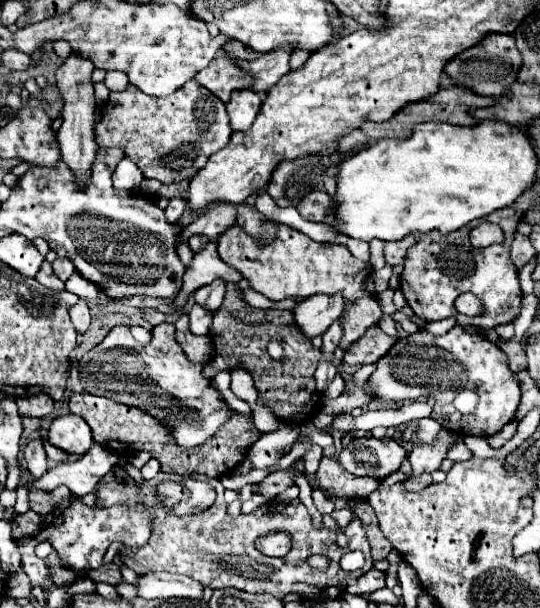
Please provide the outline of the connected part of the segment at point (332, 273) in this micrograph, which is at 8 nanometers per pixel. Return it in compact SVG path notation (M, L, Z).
M235 224L217 238L217 248L219 248L219 256L229 266L239 270L243 278L249 280L253 290L261 292L269 300L285 300L289 296L307 298L317 292L323 294L343 292L345 334L339 344L341 348L349 348L369 326L375 326L381 318L381 308L373 296L361 294L357 296L355 302L355 278L367 278L371 274L371 266L367 262L357 260L347 250L347 246L339 246L339 244L329 246L329 244L313 242L303 232L285 224L277 224L277 240L271 240L269 244L257 244L257 240L253 240L241 226Z

